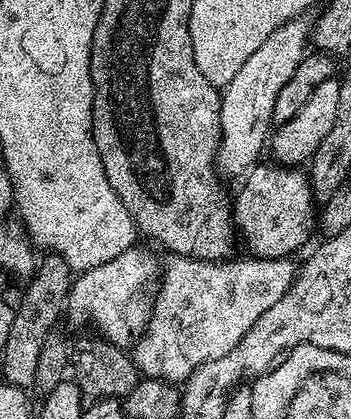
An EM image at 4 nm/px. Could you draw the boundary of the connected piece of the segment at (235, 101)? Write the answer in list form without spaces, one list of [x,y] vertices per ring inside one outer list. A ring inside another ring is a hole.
[[[305,18],[288,20],[243,62],[239,74],[225,85],[221,92],[221,145],[217,151],[217,170],[222,177],[244,177],[262,159],[261,151],[264,148],[266,151],[274,127],[275,98],[279,98],[279,90],[283,90],[291,74],[295,74],[310,48],[310,21]]]

